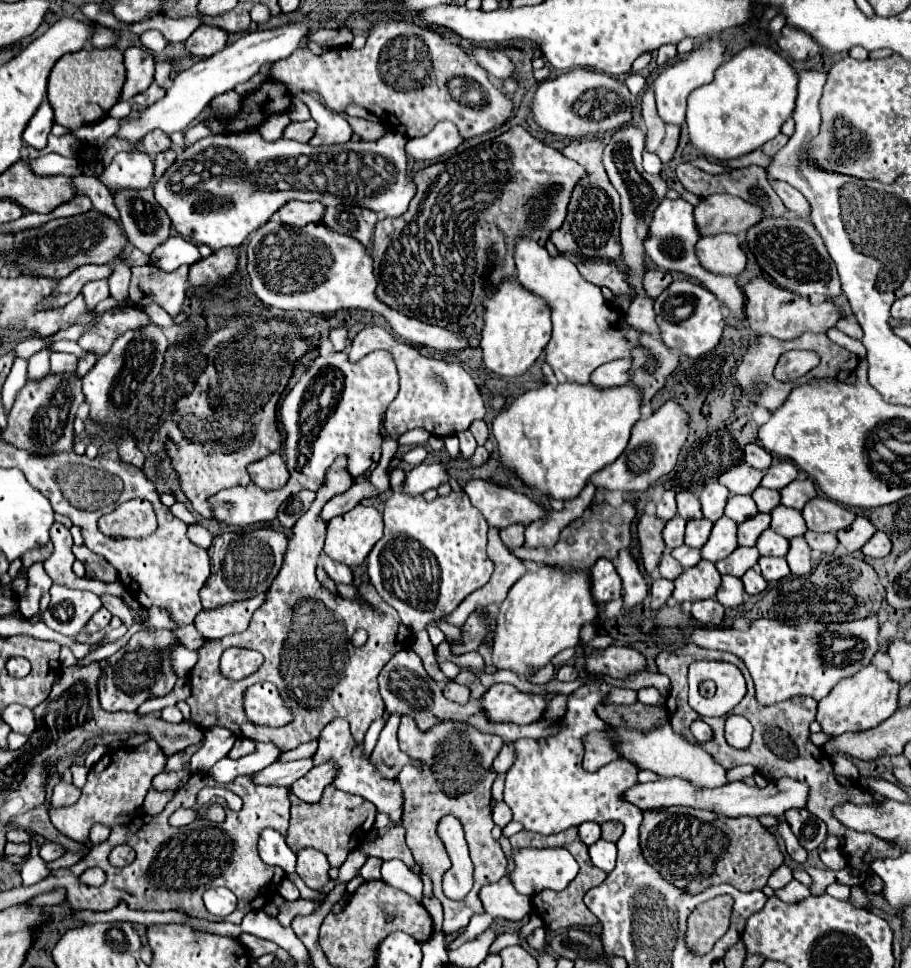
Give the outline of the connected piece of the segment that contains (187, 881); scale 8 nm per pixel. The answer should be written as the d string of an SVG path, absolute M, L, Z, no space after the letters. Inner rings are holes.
M194 772L190 782L186 782L180 790L174 792L170 804L166 804L162 814L156 814L156 816L140 814L136 822L114 826L108 840L92 846L92 850L88 852L94 858L84 858L70 868L54 870L52 876L48 876L46 880L38 884L6 890L2 892L2 896L10 896L10 906L12 906L12 904L28 902L34 896L48 892L52 888L66 888L68 902L74 910L108 912L116 908L120 902L126 902L126 906L132 910L158 910L158 912L184 910L192 918L240 924L248 912L262 910L274 898L280 882L286 876L282 868L268 866L260 860L256 842L264 828L276 828L282 834L288 832L288 824L290 824L288 792L290 788L288 786L262 786L262 784L254 784L252 776L238 776L236 780L228 782L226 788L234 790L244 800L244 806L240 812L226 814L226 820L222 824L214 824L208 820L196 820L194 824L184 826L184 828L170 826L168 816L178 808L194 808L196 794L204 786L218 786L218 782L208 772L204 772L202 776ZM118 844L130 844L136 850L134 862L124 868L114 868L108 862L110 850ZM90 866L100 866L106 872L106 882L98 888L80 882L80 874ZM214 886L226 886L238 896L236 910L224 918L208 914L202 902L204 890L214 888Z

